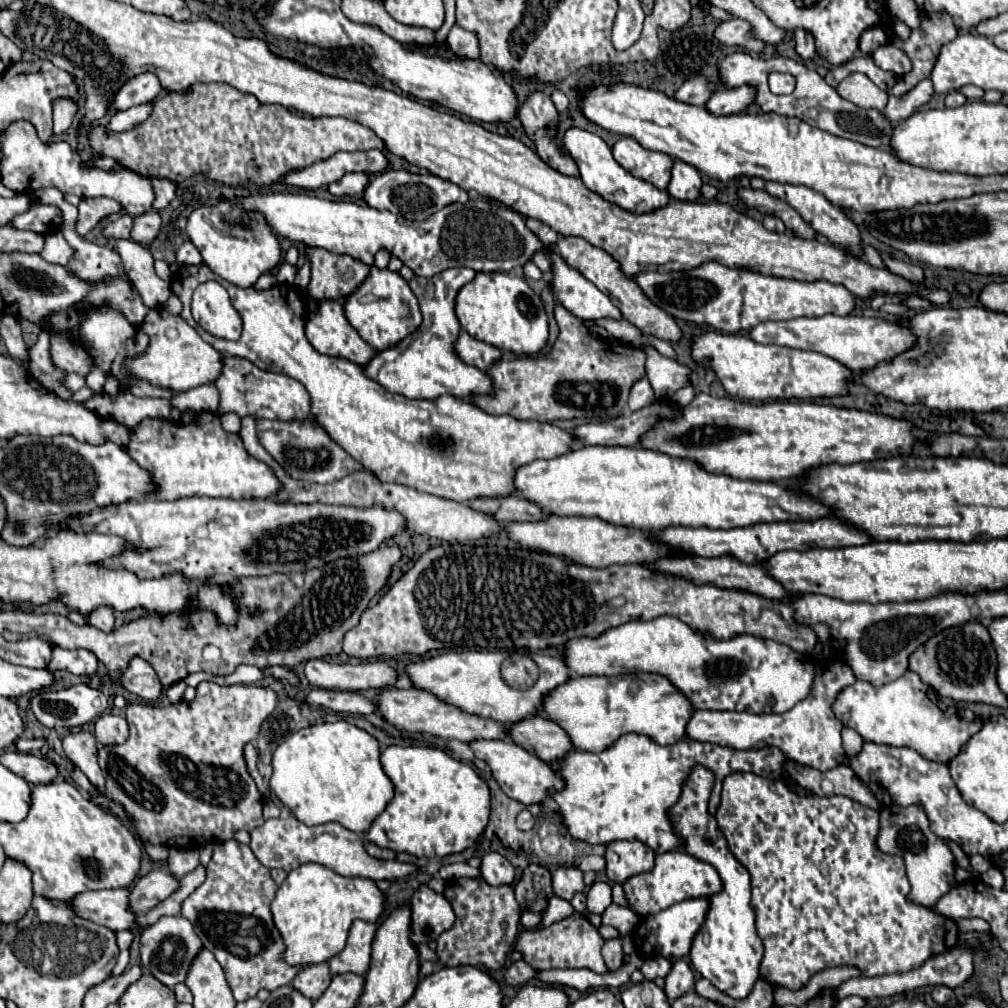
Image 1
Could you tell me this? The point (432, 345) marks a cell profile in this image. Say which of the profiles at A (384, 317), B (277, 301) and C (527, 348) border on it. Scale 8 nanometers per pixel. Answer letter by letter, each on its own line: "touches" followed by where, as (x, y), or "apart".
A: touches (417, 327)
B: touches (407, 396)
C: touches (456, 298)

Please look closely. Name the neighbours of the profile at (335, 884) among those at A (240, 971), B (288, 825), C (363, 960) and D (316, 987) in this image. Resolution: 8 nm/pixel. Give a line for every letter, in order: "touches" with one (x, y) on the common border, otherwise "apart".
A: touches (280, 932)
B: touches (332, 870)
C: touches (348, 934)
D: touches (313, 964)

